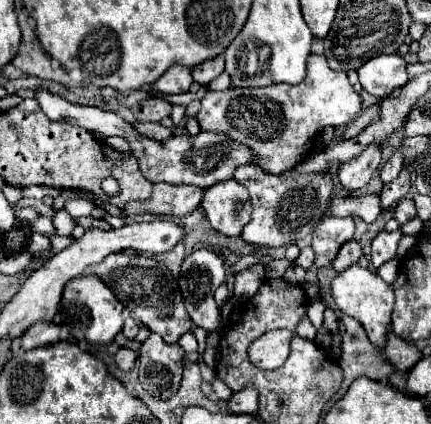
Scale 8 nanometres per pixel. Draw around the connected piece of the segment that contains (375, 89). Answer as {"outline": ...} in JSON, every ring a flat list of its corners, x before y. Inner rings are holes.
{"outline":[[378,55,358,69,358,79,370,95,384,99,392,89,408,81,406,61,400,55]]}

